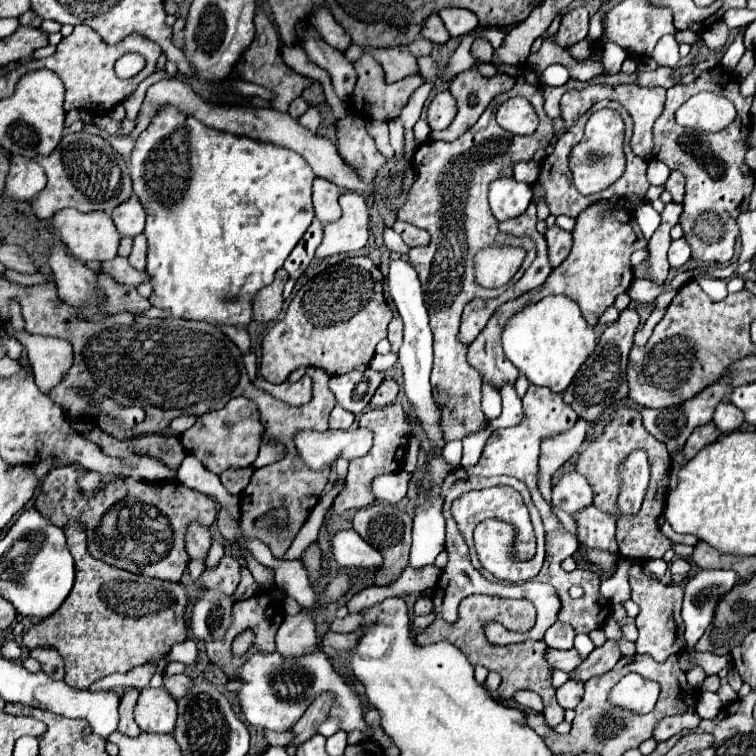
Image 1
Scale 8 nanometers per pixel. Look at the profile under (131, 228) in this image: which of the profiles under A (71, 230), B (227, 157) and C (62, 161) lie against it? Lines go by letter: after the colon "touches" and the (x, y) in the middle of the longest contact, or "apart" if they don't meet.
A: touches (115, 225)
B: touches (143, 210)
C: touches (121, 203)

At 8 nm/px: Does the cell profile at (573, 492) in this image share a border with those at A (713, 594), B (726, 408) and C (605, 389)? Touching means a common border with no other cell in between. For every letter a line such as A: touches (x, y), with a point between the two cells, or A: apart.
A: apart
B: apart
C: apart

